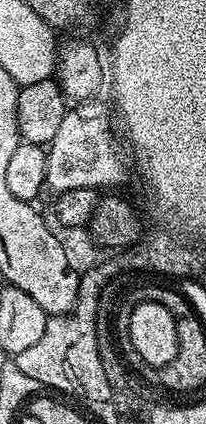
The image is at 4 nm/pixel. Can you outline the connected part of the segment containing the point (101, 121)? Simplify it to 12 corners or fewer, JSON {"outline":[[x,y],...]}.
{"outline":[[67,108],[46,149],[47,190],[126,177],[110,121]]}

